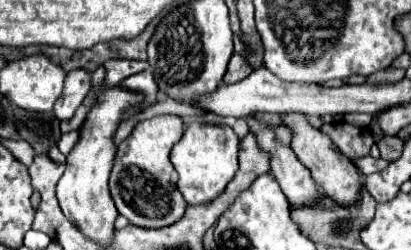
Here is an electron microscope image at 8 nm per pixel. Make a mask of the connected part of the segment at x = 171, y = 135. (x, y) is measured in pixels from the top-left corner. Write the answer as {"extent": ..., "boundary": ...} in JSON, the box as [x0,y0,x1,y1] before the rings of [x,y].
{"extent":[110,115,188,229],"boundary":[[[158,115],[136,123],[132,133],[122,141],[110,173],[110,193],[118,213],[132,225],[158,229],[176,223],[184,215],[188,203],[176,187],[178,175],[170,163],[170,149],[182,135],[184,123],[180,117]]]}

